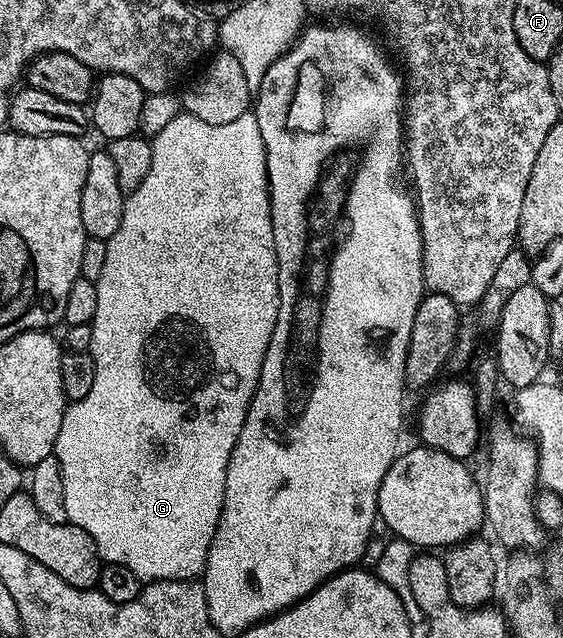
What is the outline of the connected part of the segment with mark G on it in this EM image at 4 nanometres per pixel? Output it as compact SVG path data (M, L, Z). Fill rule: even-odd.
M182 112L162 132L151 139L152 159L150 160L150 172L146 172L146 180L142 180L142 188L138 188L124 199L124 211L122 212L122 224L118 224L118 232L110 236L107 241L106 262L102 267L102 274L95 282L98 288L98 309L94 312L92 321L92 348L91 356L94 360L94 385L90 392L81 402L73 402L67 407L62 416L62 428L58 428L58 440L54 451L58 464L62 468L62 496L66 500L66 516L68 522L77 530L86 532L92 541L92 547L100 554L101 563L122 564L134 572L145 583L161 582L162 580L196 580L203 575L204 565L208 562L210 544L214 540L214 532L220 523L220 513L224 507L224 493L226 492L226 468L230 464L230 456L234 452L234 444L242 432L242 424L248 415L248 406L256 391L256 385L262 372L262 360L266 356L266 348L270 344L270 336L274 332L274 324L278 320L278 304L280 293L278 292L278 256L274 244L274 228L270 216L270 192L268 191L268 173L266 172L266 148L262 144L262 132L258 132L258 120L255 113L247 112L233 120L230 124L206 124L203 120L189 117Z

